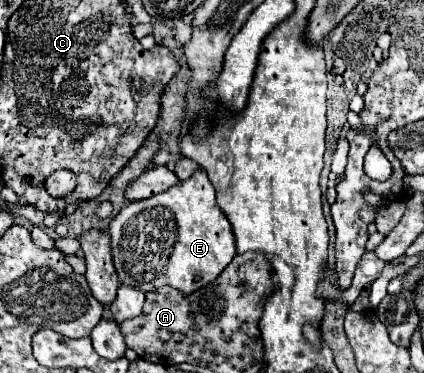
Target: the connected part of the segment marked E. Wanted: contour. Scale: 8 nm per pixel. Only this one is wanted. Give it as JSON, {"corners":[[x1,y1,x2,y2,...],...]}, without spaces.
{"corners":[[200,168,188,180,172,186,170,190,156,194,146,200,130,202,120,210,120,214,110,222,110,240,112,240,112,260,122,286,132,286,140,292,152,292,160,286,172,286,184,294,192,294,198,288,204,288,230,264,236,256,234,236,226,222,224,212,216,204,214,186,208,180,206,172]]}

